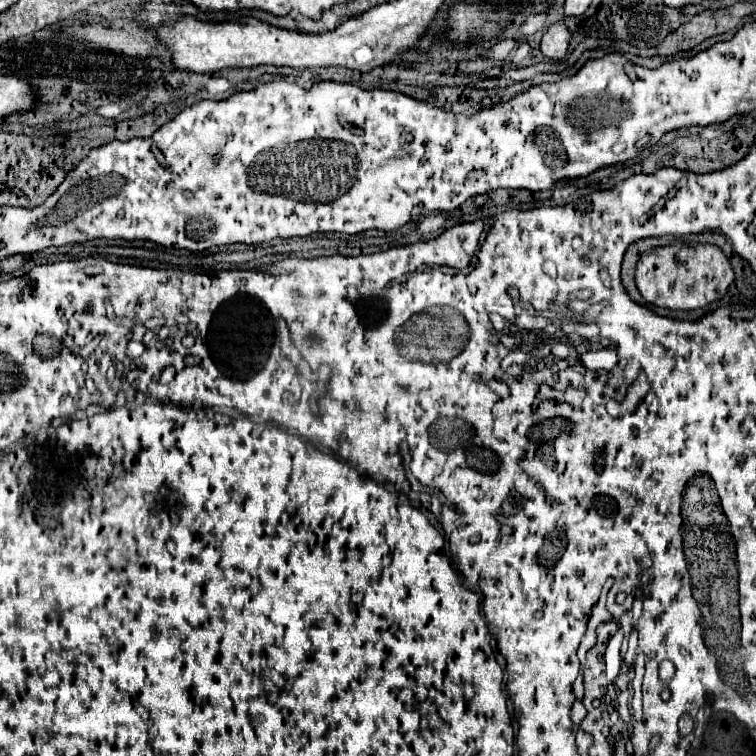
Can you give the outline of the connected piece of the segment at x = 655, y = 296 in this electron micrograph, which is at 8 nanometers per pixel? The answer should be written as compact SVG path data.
M696 243L692 247L686 245L668 245L668 247L652 247L646 253L640 255L638 265L636 265L636 287L640 295L656 307L666 307L666 309L698 309L704 307L712 301L718 301L726 295L730 283L734 281L734 271L730 267L728 257L724 251L716 245L710 243Z

